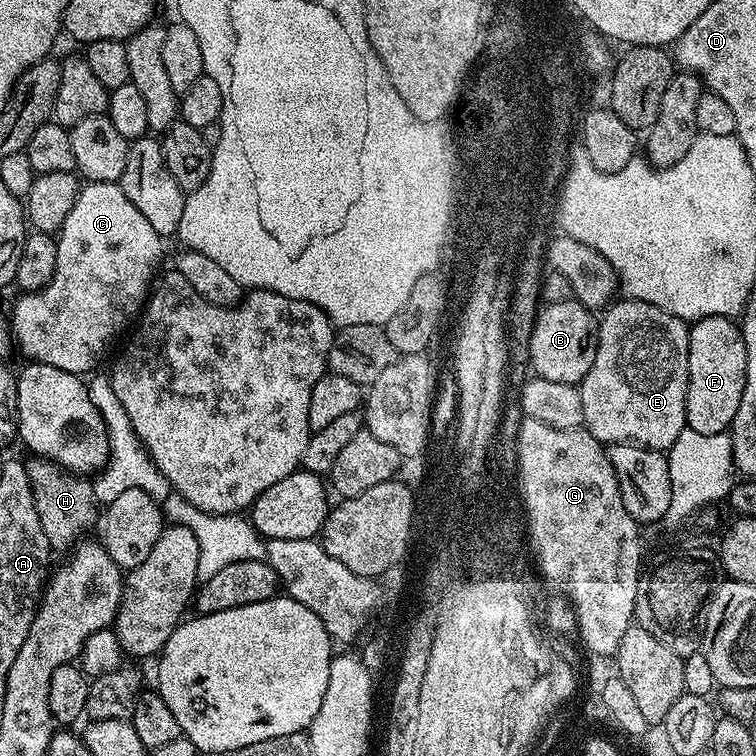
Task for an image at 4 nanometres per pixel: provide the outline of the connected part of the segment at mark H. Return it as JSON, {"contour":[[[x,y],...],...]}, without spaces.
{"contour":[[[32,458],[29,461],[24,464],[24,469],[26,478],[30,478],[30,490],[34,494],[34,510],[38,510],[38,522],[42,522],[42,530],[48,539],[48,547],[53,550],[71,549],[78,538],[87,533],[84,531],[92,523],[93,527],[98,520],[96,492],[88,481],[91,479],[59,468],[48,460]]]}

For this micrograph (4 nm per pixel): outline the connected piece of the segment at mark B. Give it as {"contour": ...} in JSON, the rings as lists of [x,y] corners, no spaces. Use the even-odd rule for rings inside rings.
{"contour":[[[573,298],[544,304],[536,316],[534,334],[528,347],[533,373],[550,382],[566,382],[579,386],[586,378],[590,366],[594,366],[597,331],[598,320],[593,309],[586,307],[579,300]]]}

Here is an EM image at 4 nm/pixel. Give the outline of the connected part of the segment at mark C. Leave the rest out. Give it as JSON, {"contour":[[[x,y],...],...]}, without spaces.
{"contour":[[[85,183],[74,202],[66,222],[56,236],[56,269],[50,282],[35,292],[24,292],[10,311],[10,327],[15,347],[29,361],[58,366],[77,374],[85,374],[96,364],[104,347],[124,328],[127,320],[139,317],[157,279],[156,267],[164,248],[162,238],[146,222],[146,217],[126,198],[119,183]]]}

